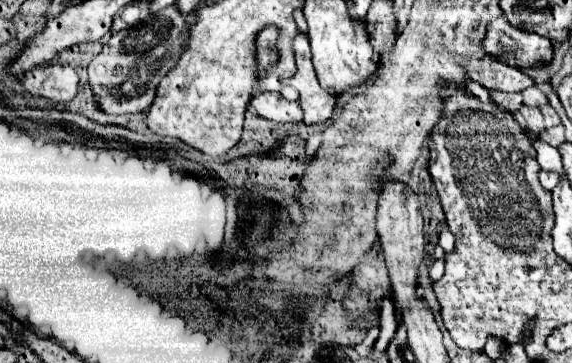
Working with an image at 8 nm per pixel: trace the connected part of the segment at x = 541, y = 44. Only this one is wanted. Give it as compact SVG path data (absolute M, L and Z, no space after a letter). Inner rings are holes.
M503 16L489 20L481 44L489 56L515 68L541 68L551 62L551 40L515 30Z

